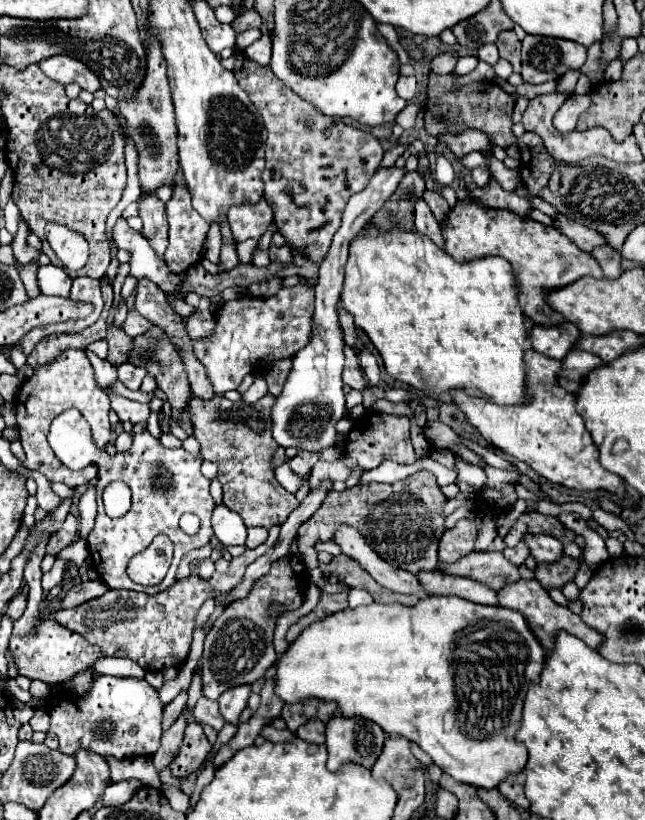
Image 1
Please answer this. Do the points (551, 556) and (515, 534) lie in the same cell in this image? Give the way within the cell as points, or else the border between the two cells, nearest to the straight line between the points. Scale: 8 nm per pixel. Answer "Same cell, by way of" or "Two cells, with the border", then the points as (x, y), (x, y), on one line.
Two cells, with the border (520, 543), (522, 537), (525, 534), (548, 534), (553, 535), (556, 539), (559, 539), (563, 544)

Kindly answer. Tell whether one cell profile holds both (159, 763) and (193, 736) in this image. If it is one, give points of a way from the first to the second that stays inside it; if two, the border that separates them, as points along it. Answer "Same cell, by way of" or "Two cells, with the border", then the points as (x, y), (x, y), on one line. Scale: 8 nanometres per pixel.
Two cells, with the border (169, 768), (172, 759), (174, 759), (176, 753), (178, 753), (180, 745), (182, 744), (187, 722)

